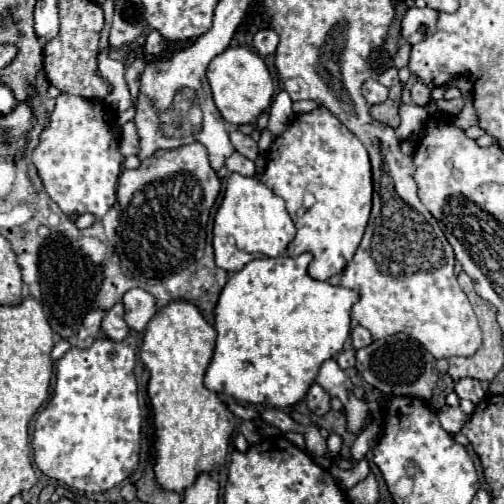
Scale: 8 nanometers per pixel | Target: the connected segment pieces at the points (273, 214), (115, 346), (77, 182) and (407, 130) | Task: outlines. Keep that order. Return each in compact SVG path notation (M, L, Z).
M232 174L226 182L222 204L214 218L214 262L226 272L242 270L254 258L280 256L296 234L296 226L286 212L286 204L258 178Z
M132 336L124 338L122 342L112 342L110 338L100 338L96 340L90 348L78 350L70 348L58 362L56 362L56 386L52 392L52 398L48 400L46 408L38 414L36 424L34 424L34 438L32 438L32 448L34 448L34 462L36 466L52 480L60 480L76 490L82 492L106 492L126 480L136 468L138 468L138 452L140 452L140 408L136 400L136 380L134 380L134 364L136 364L136 340Z
M72 94L56 98L50 124L40 134L32 162L38 168L46 192L68 216L90 212L96 220L102 220L108 208L116 204L116 186L124 156L118 150L118 138L110 130L110 120L114 118L116 112L100 100L86 100Z
M404 104L404 110L398 110L400 114L400 126L398 126L398 140L406 140L412 136L414 130L418 130L426 118L428 118L428 110L426 106L416 106L416 104Z

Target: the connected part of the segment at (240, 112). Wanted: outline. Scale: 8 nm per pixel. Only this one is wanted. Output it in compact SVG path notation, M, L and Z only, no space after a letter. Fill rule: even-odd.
M242 46L226 48L210 62L206 78L212 88L214 104L228 124L234 124L234 126L252 124L272 102L274 84L272 84L270 72L264 60L258 54L250 52L248 48L242 48Z

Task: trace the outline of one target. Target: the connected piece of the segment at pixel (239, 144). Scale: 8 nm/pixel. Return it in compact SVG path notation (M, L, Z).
M234 130L234 132L230 132L230 142L232 142L232 146L234 146L242 156L246 156L246 158L250 158L250 160L256 160L256 156L258 156L258 146L256 146L256 142L254 142L248 134L242 134L240 130Z

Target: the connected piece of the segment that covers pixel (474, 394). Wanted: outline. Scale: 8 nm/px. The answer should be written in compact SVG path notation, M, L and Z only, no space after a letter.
M462 378L462 380L458 380L454 392L458 394L458 398L468 398L474 404L478 404L484 398L484 394L486 394L484 388L482 388L482 384L478 380L474 380L474 378Z

